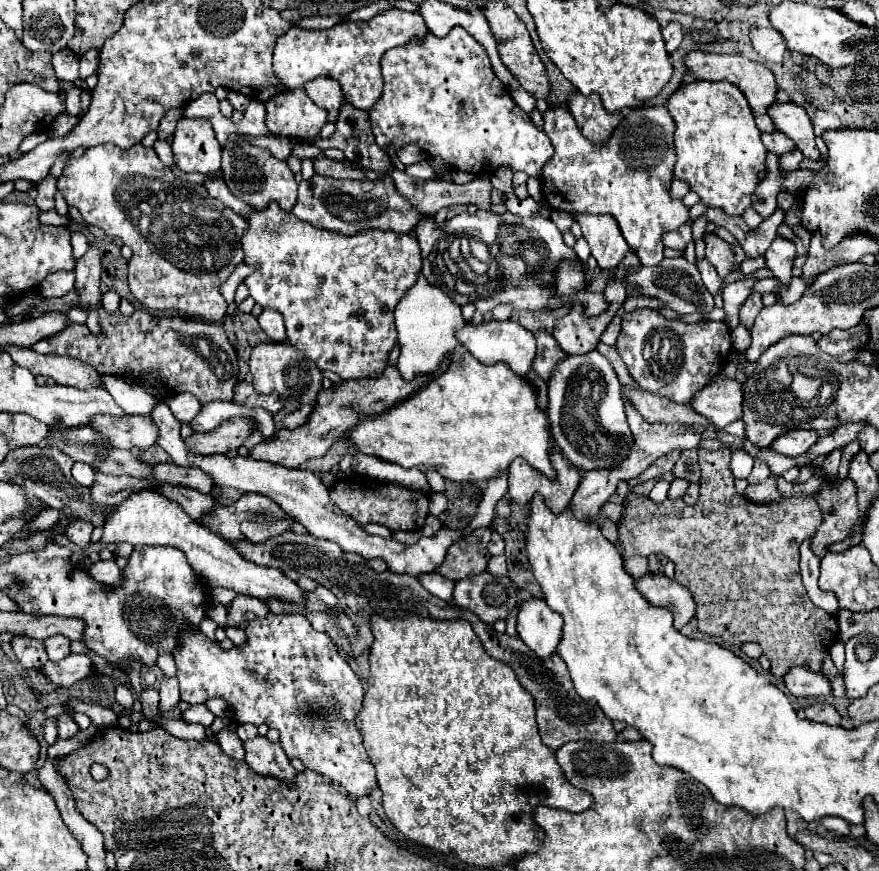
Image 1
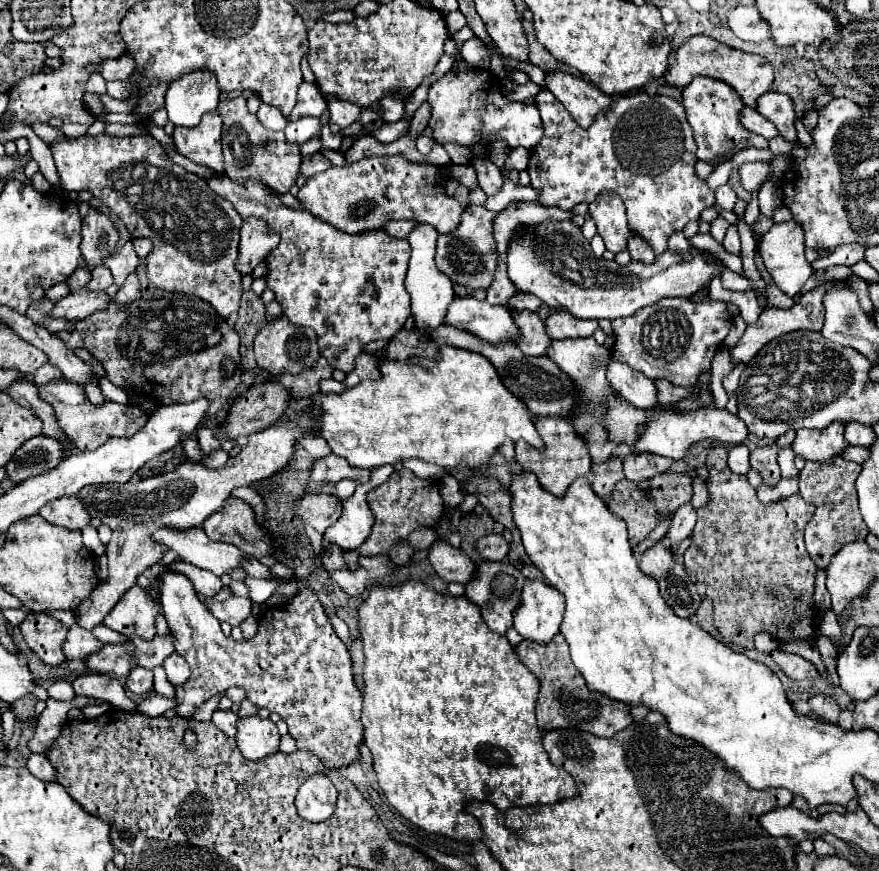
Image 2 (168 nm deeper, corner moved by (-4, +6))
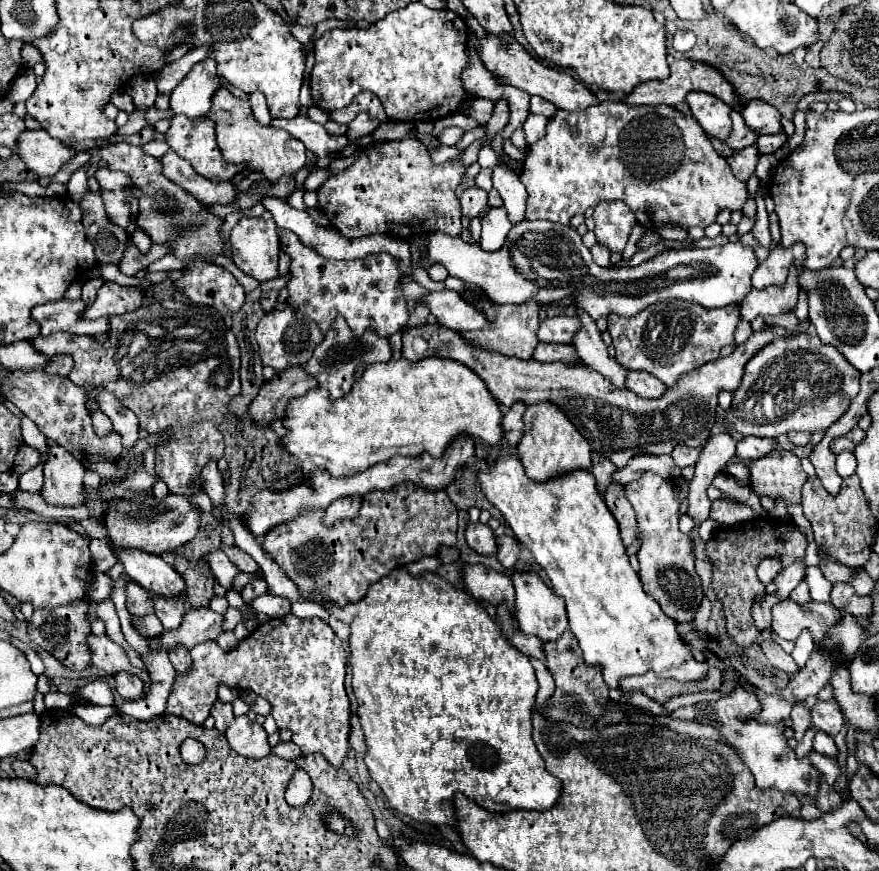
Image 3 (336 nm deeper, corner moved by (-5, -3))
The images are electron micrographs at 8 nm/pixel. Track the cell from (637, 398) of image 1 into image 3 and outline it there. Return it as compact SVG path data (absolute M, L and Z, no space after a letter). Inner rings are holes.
M577 311L577 317L581 321L579 331L573 335L573 347L581 361L589 365L591 369L599 371L603 377L611 379L613 385L625 389L625 375L627 369L621 367L615 359L607 355L607 345L601 339L601 331L597 329L595 321L585 311Z

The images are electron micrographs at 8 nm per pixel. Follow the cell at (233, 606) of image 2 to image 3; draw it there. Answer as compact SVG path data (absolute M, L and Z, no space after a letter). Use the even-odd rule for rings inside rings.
M189 609L189 613L183 617L181 627L175 631L163 631L159 641L167 651L179 643L187 649L193 649L199 643L217 639L221 635L221 623L223 615L211 609Z

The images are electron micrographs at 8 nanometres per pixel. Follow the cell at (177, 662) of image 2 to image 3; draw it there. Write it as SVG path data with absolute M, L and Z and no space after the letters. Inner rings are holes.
M175 647L169 653L169 659L171 659L171 663L173 663L173 667L175 667L177 673L185 673L191 667L191 655L189 655L187 647Z

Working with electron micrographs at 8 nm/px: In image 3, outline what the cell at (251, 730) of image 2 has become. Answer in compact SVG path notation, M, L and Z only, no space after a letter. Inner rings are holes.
M239 715L227 727L225 737L229 747L247 759L261 759L271 755L271 745L267 741L265 729L247 715Z

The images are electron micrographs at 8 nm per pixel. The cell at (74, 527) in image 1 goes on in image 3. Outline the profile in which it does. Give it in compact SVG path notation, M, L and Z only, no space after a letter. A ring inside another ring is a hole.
M51 445L45 461L43 499L51 505L79 507L85 467L61 445Z

